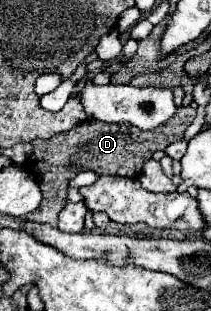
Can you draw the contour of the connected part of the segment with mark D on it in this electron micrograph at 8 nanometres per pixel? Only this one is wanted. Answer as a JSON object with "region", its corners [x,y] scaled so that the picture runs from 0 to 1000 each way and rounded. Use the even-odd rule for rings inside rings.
{"region":[[[848,344],[810,389],[782,402],[754,402],[725,421],[668,421],[602,395],[479,395],[479,389],[403,389],[365,415],[336,415],[318,428],[270,428],[242,447],[175,447],[156,453],[156,498],[128,511],[118,543],[156,556],[185,582],[204,646],[175,678],[137,685],[137,711],[175,717],[232,717],[242,730],[270,730],[270,691],[318,653],[318,595],[327,576],[365,550],[450,550],[460,563],[573,563],[573,569],[659,569],[668,537],[687,518],[716,511],[716,498],[754,479],[782,479],[791,466],[867,447],[877,415],[924,383],[915,344]]]}

